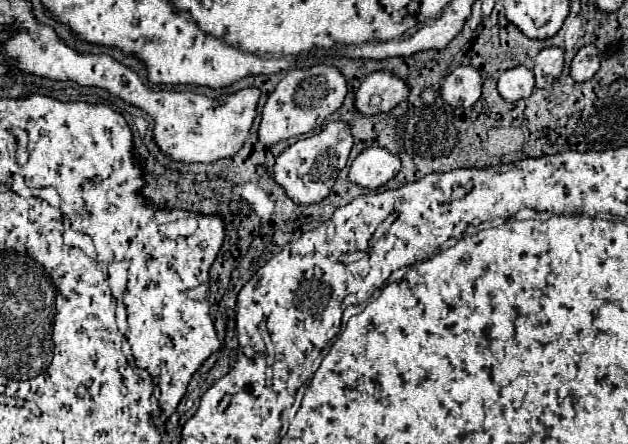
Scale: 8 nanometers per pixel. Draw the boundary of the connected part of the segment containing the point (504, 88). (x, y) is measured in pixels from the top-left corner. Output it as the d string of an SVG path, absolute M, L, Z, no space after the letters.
M517 66L501 74L497 90L507 102L517 102L521 98L527 98L533 92L533 86L535 86L533 72L525 66Z

